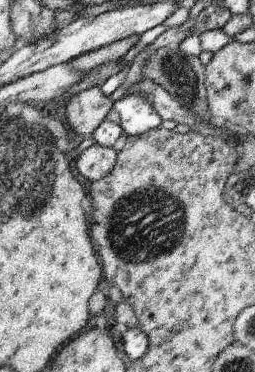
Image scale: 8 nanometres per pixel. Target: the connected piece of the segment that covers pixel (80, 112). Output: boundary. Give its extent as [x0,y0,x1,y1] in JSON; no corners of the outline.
[65,87,113,141]

